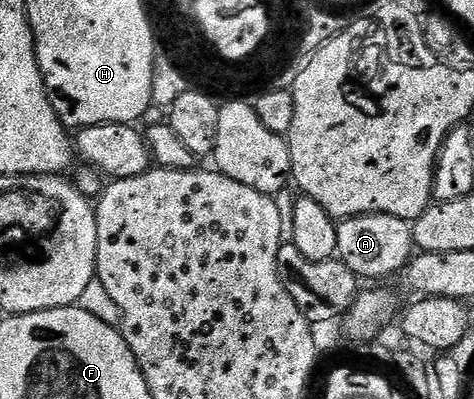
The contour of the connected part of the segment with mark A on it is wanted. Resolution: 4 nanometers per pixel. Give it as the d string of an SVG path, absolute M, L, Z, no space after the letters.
M388 214L359 215L337 226L338 259L359 278L385 278L402 273L415 254L412 225Z

